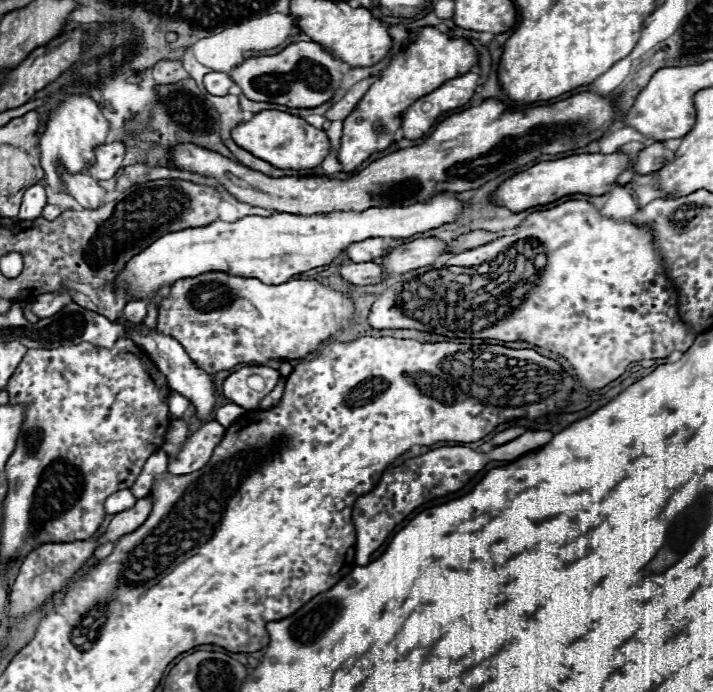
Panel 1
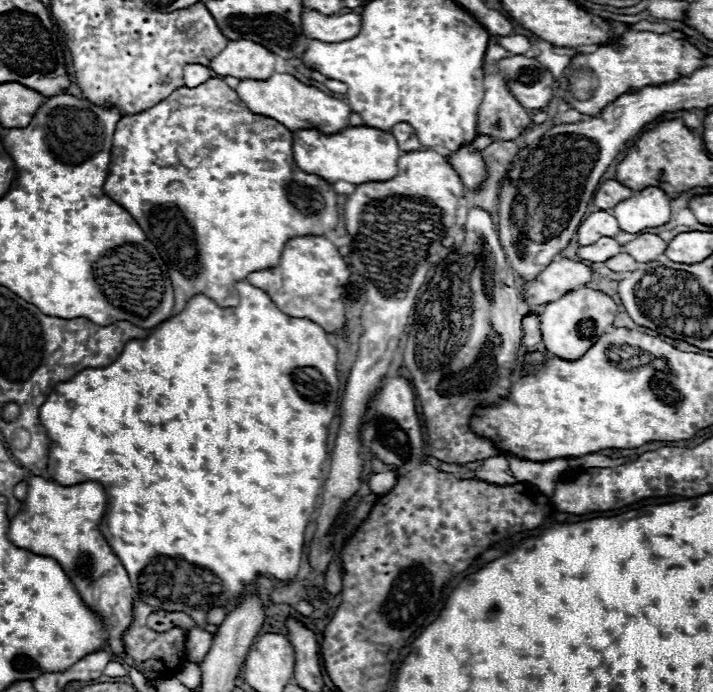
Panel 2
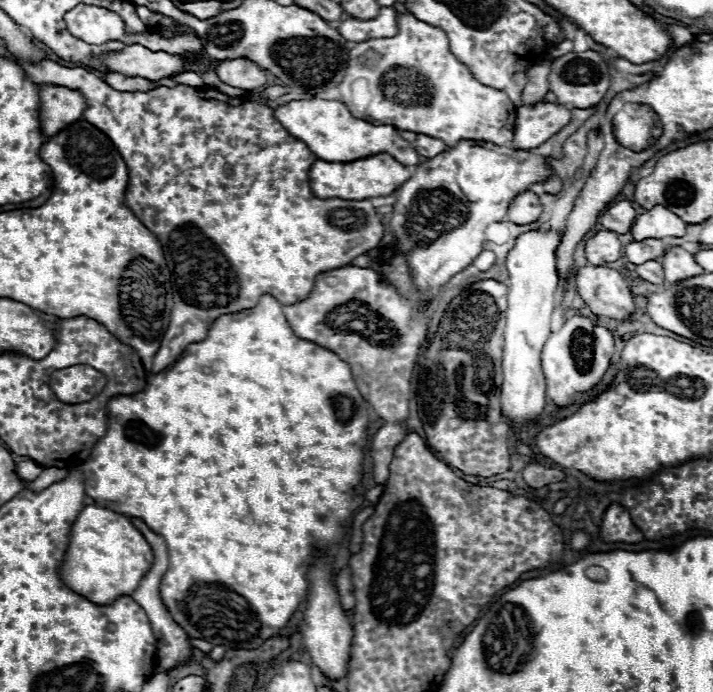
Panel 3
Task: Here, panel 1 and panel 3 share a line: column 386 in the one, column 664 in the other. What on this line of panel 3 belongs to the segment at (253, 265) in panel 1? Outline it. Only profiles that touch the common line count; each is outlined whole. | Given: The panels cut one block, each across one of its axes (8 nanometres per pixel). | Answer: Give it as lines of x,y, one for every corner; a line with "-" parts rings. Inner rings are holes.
656,204
654,208
640,214
632,228
630,228
634,240
646,240
646,238
666,238
666,236
684,236
686,222
680,220
674,212
668,208

